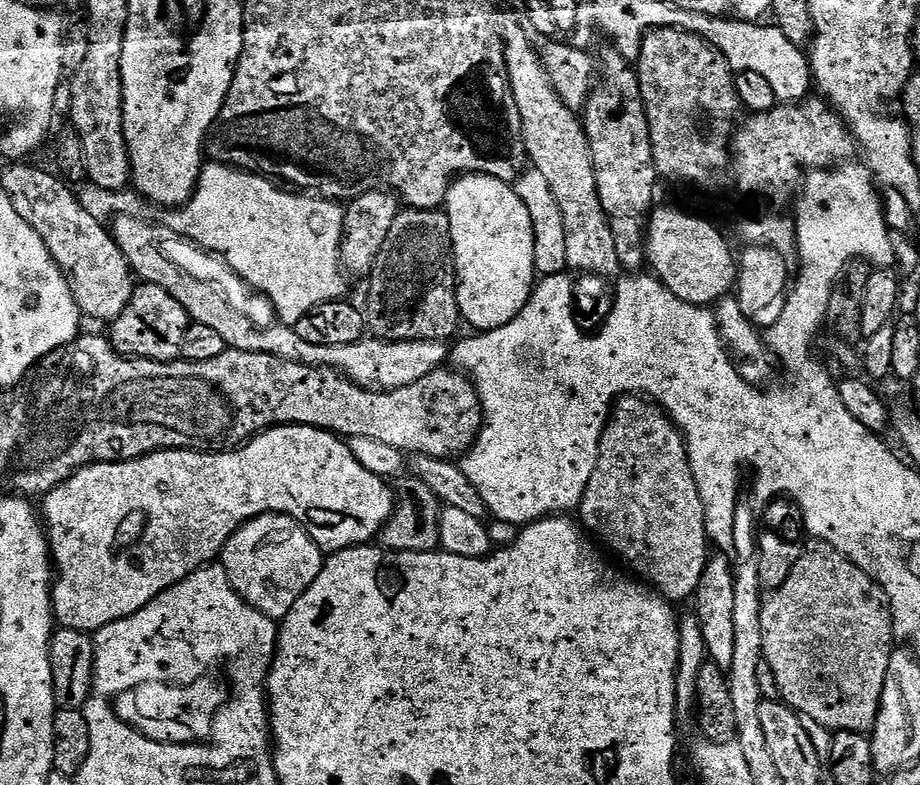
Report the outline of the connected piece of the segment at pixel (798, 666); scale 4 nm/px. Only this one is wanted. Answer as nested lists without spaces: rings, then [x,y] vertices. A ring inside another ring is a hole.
[[[816,546],[798,558],[790,578],[765,599],[762,610],[764,660],[774,670],[780,700],[818,726],[838,732],[871,733],[880,712],[886,666],[894,651],[892,603],[877,580],[871,580],[857,564],[833,548]]]

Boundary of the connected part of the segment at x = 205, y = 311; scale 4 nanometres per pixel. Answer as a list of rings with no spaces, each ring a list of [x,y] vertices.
[[[121,214],[111,221],[110,231],[137,281],[162,286],[162,290],[166,290],[166,294],[170,294],[170,298],[174,298],[174,302],[178,302],[178,306],[186,310],[191,323],[214,329],[228,348],[250,354],[270,354],[283,360],[298,360],[314,368],[335,368],[359,388],[374,392],[393,392],[402,386],[410,386],[410,382],[418,382],[418,378],[426,378],[426,374],[436,368],[445,367],[449,359],[449,345],[438,340],[394,342],[365,338],[350,346],[310,346],[310,342],[302,342],[302,338],[298,338],[295,327],[287,324],[276,322],[273,323],[273,328],[256,328],[246,313],[239,312],[224,297],[222,289],[215,288],[210,281],[199,280],[172,264],[167,254],[160,249],[160,240],[156,237],[155,230],[144,218]]]

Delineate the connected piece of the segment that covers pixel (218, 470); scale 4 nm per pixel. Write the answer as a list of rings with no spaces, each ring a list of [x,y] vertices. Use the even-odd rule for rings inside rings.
[[[281,424],[267,432],[253,436],[243,448],[234,448],[231,452],[187,452],[185,448],[171,448],[165,452],[151,452],[137,460],[123,460],[117,464],[89,464],[81,468],[68,480],[62,483],[43,497],[44,512],[42,508],[42,524],[46,529],[48,547],[54,565],[54,583],[52,586],[52,615],[55,623],[61,628],[73,628],[79,632],[95,634],[100,628],[105,628],[110,622],[126,618],[142,606],[146,606],[158,594],[162,594],[170,586],[182,582],[190,574],[215,561],[226,542],[246,522],[255,516],[289,516],[301,524],[310,534],[310,538],[320,551],[325,554],[341,552],[347,548],[368,546],[379,537],[384,524],[392,517],[394,498],[391,489],[386,485],[385,477],[370,474],[366,466],[362,466],[345,441],[334,432],[327,432],[314,426],[301,424]]]

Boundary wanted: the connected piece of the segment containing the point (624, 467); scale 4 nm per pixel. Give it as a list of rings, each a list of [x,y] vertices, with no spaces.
[[[622,396],[616,401],[608,417],[608,424],[604,427],[604,433],[600,439],[598,462],[596,463],[594,474],[590,474],[590,486],[586,486],[586,494],[580,503],[578,520],[597,541],[604,540],[605,546],[608,547],[618,559],[625,560],[625,562],[637,572],[637,574],[635,573],[637,577],[645,576],[645,578],[653,584],[651,587],[655,589],[659,595],[663,596],[665,600],[669,602],[677,602],[676,600],[691,601],[693,597],[695,597],[696,591],[698,590],[698,582],[702,582],[702,574],[706,570],[710,559],[710,551],[708,552],[708,548],[710,549],[710,541],[706,534],[706,526],[704,525],[704,503],[698,494],[698,486],[694,482],[694,474],[690,470],[688,447],[684,444],[684,438],[681,436],[679,428],[669,420],[668,414],[663,408],[659,408],[659,406],[652,403],[651,400],[641,398],[640,396]]]

